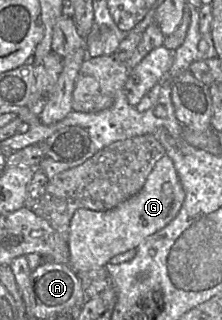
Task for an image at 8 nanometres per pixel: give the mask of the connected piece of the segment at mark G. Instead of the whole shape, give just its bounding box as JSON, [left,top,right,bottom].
[68,155,185,271]

